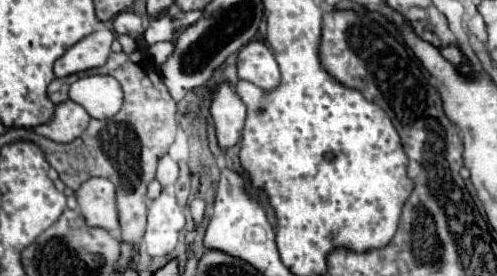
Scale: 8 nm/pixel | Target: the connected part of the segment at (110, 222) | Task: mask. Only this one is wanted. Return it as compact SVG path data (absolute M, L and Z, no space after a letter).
M92 177L74 191L80 213L90 227L100 227L106 231L118 229L116 213L116 191L108 179Z

